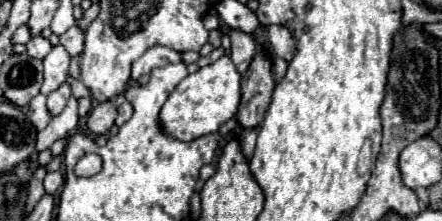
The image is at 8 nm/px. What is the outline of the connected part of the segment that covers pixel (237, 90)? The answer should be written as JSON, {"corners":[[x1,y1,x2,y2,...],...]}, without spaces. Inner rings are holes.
{"corners":[[227,55,207,67,201,67,197,73,187,75,161,109,161,125,165,125,165,133,177,137,179,141,193,141,197,137,217,133,223,123,237,115,241,101,241,79,243,75]]}

